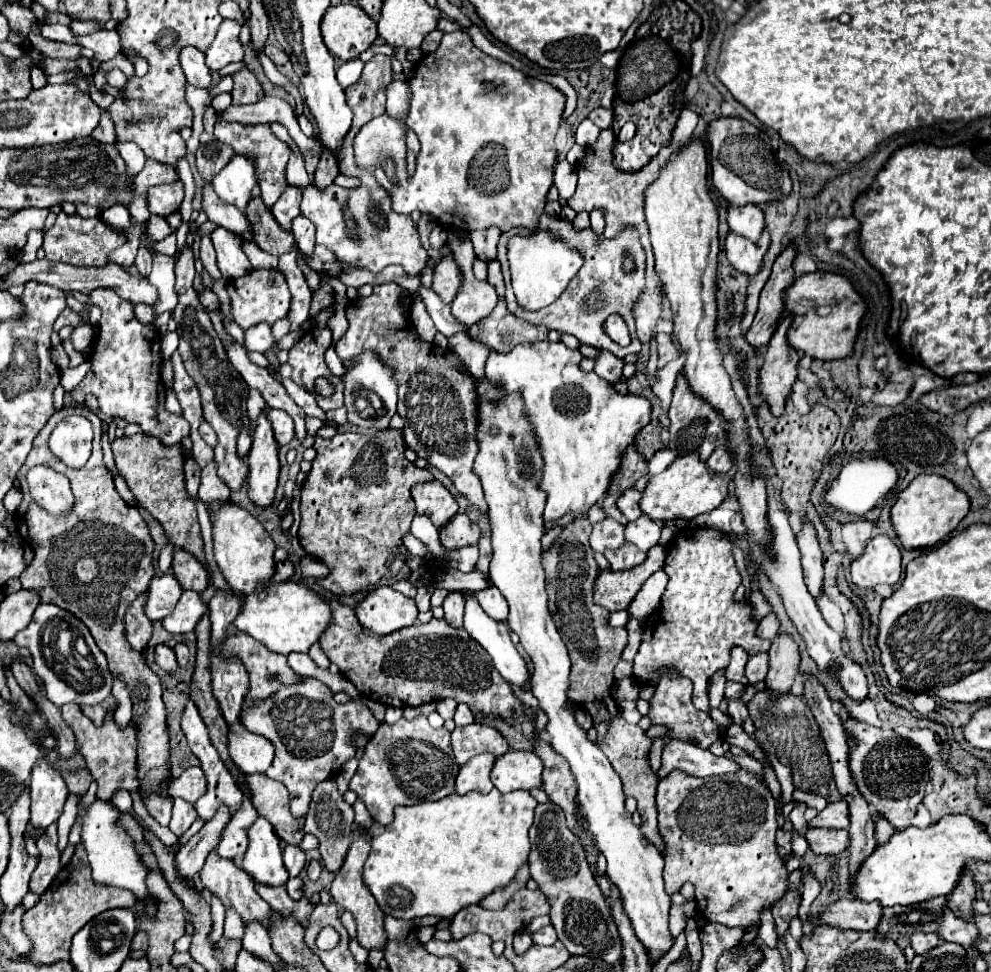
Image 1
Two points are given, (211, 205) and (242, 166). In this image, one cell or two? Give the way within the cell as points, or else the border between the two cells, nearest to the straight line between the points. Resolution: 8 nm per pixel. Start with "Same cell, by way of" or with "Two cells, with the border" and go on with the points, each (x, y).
Two cells, with the border (213, 186), (214, 191), (218, 194), (218, 197), (220, 197), (220, 199), (224, 203), (233, 205), (237, 210), (240, 210), (243, 214), (245, 214)

